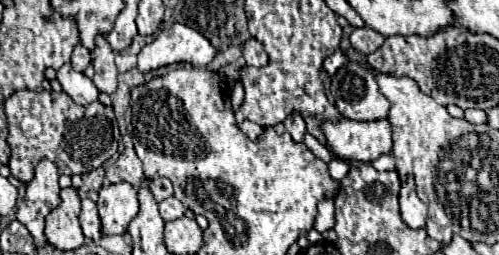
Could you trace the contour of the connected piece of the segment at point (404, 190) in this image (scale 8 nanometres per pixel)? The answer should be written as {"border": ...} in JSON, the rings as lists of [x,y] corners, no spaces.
{"border":[[[411,176],[405,182],[401,182],[399,206],[401,206],[401,216],[409,228],[423,228],[425,226],[427,206],[419,200]]]}

